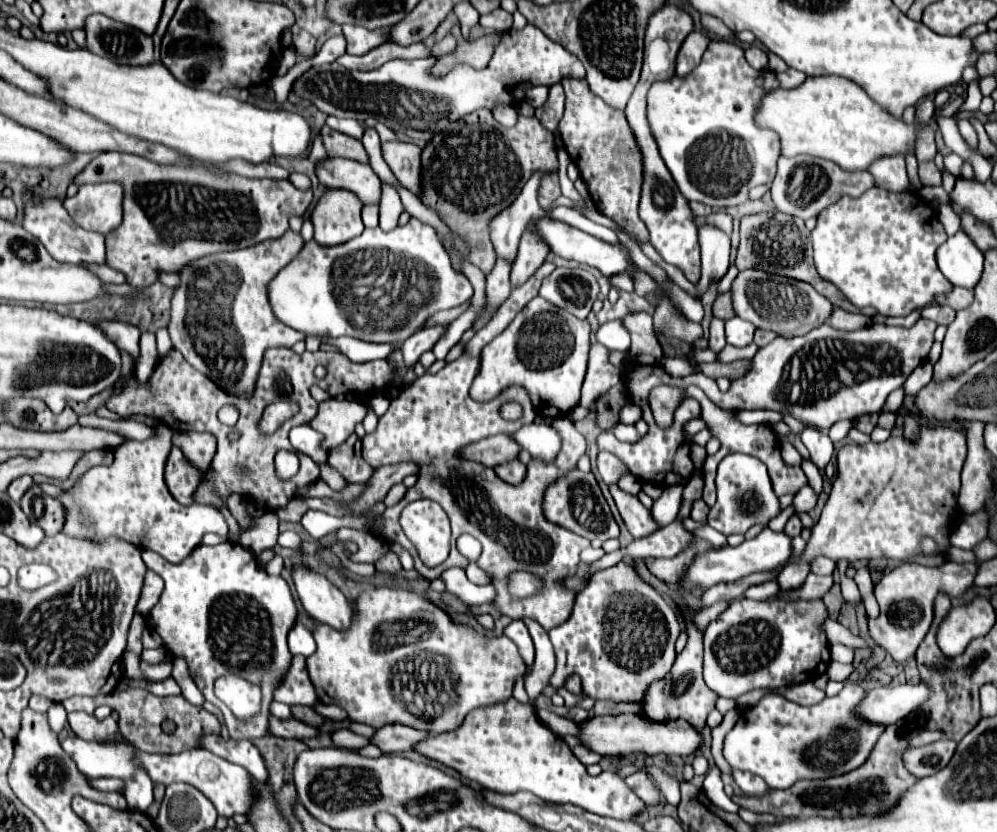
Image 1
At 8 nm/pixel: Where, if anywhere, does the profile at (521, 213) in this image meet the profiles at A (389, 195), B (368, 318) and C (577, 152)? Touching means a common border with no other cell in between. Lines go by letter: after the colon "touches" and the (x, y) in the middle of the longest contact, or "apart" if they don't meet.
A: apart
B: apart
C: apart

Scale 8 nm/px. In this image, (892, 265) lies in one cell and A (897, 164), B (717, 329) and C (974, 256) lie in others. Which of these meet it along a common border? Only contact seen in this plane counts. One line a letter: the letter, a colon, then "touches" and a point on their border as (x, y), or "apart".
A: touches (892, 190)
B: apart
C: touches (938, 265)

